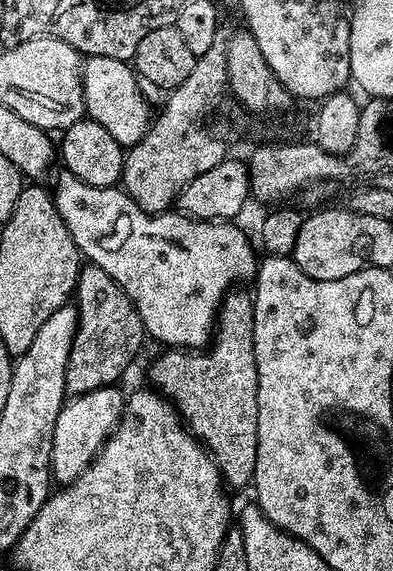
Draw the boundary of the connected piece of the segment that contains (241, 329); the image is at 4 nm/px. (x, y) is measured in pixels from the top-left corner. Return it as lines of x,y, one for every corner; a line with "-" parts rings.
233,288
224,296
218,311
218,325
210,345
203,352
185,352
172,348
152,366
153,387
159,388
174,403
187,429
216,460
220,477
229,487
248,486
254,476
258,456
258,372
254,356
253,295
244,288

